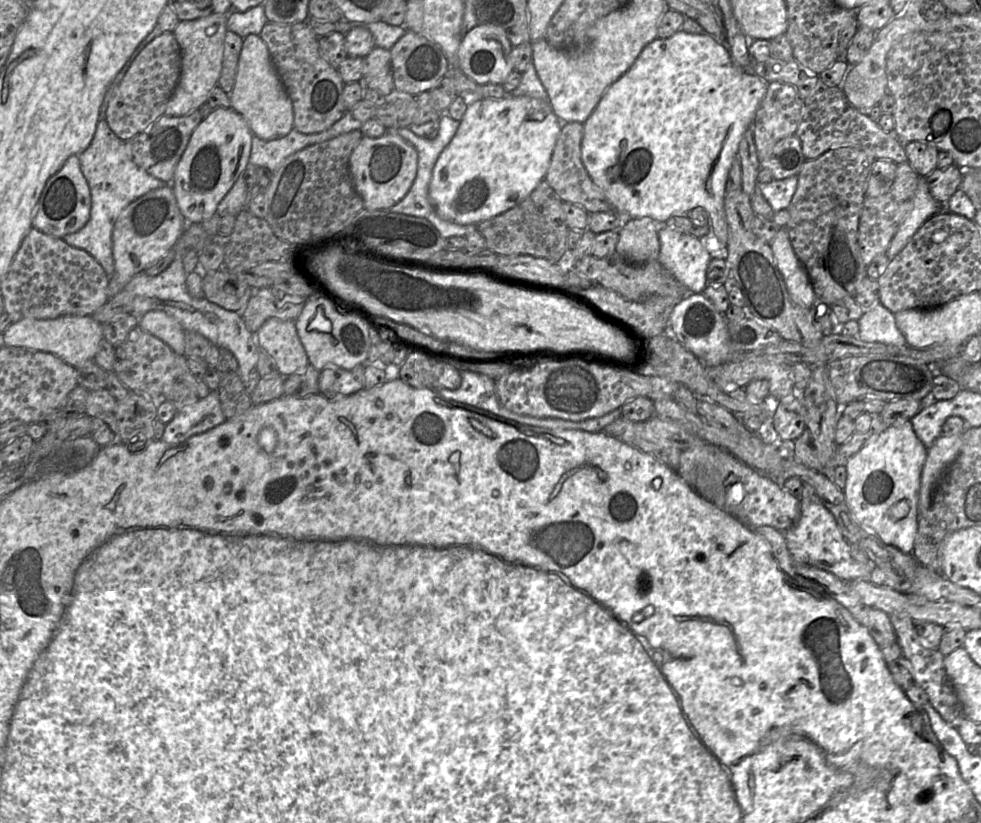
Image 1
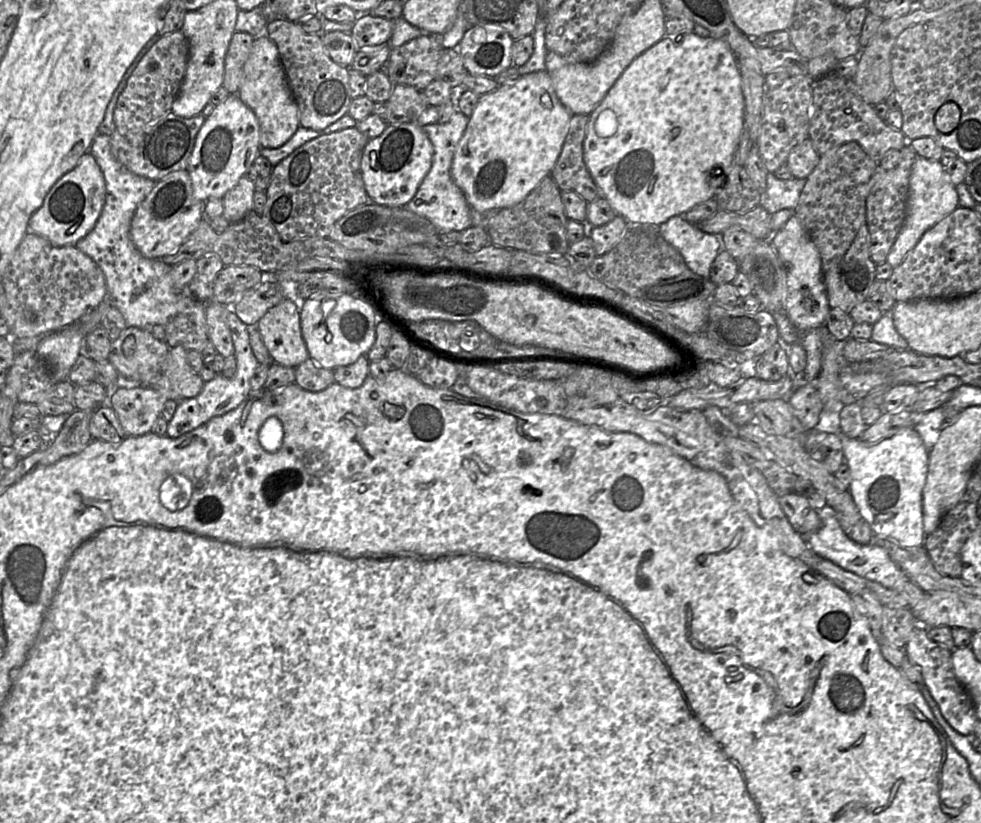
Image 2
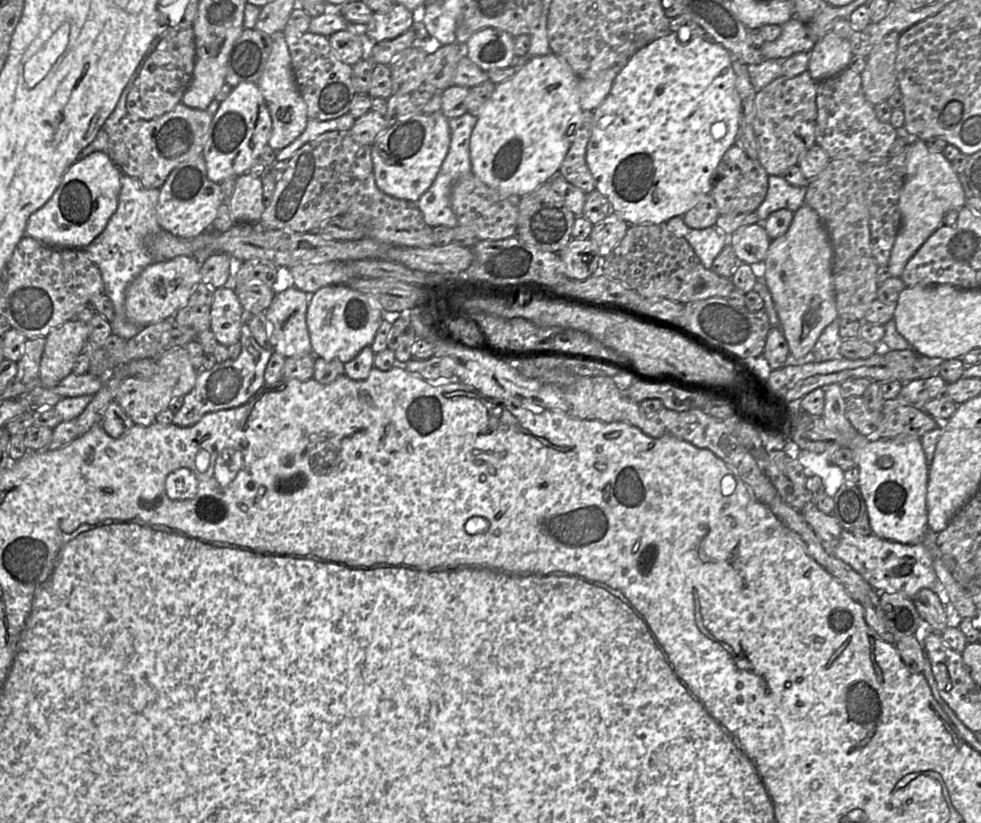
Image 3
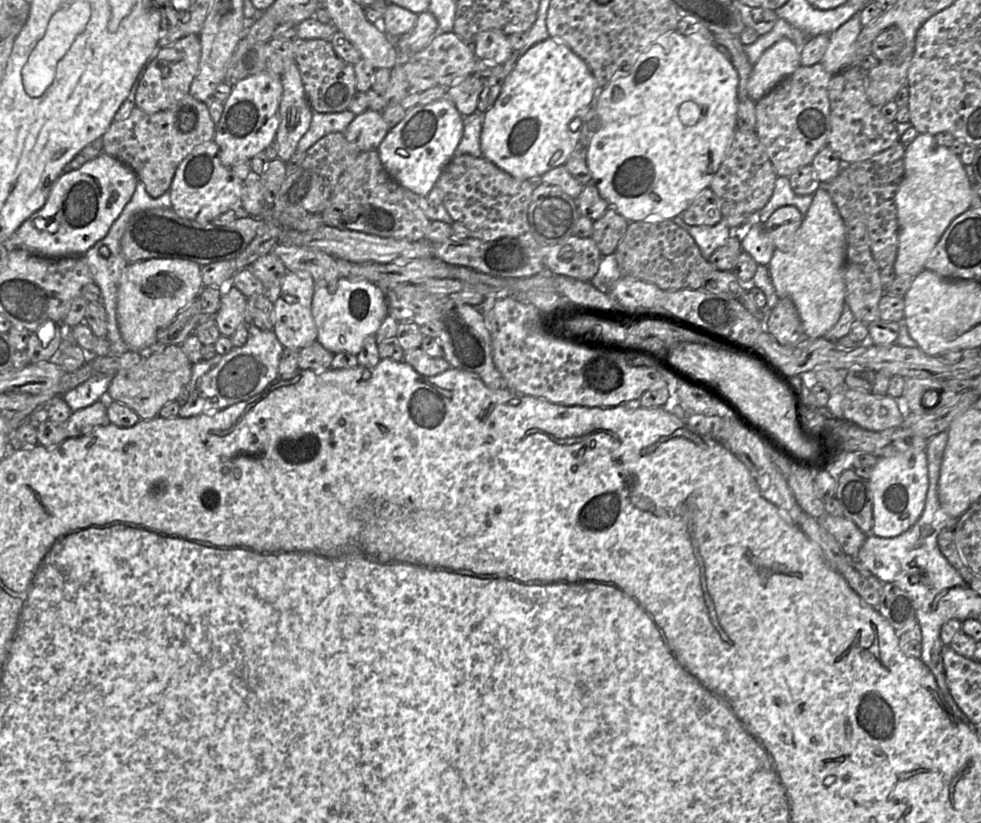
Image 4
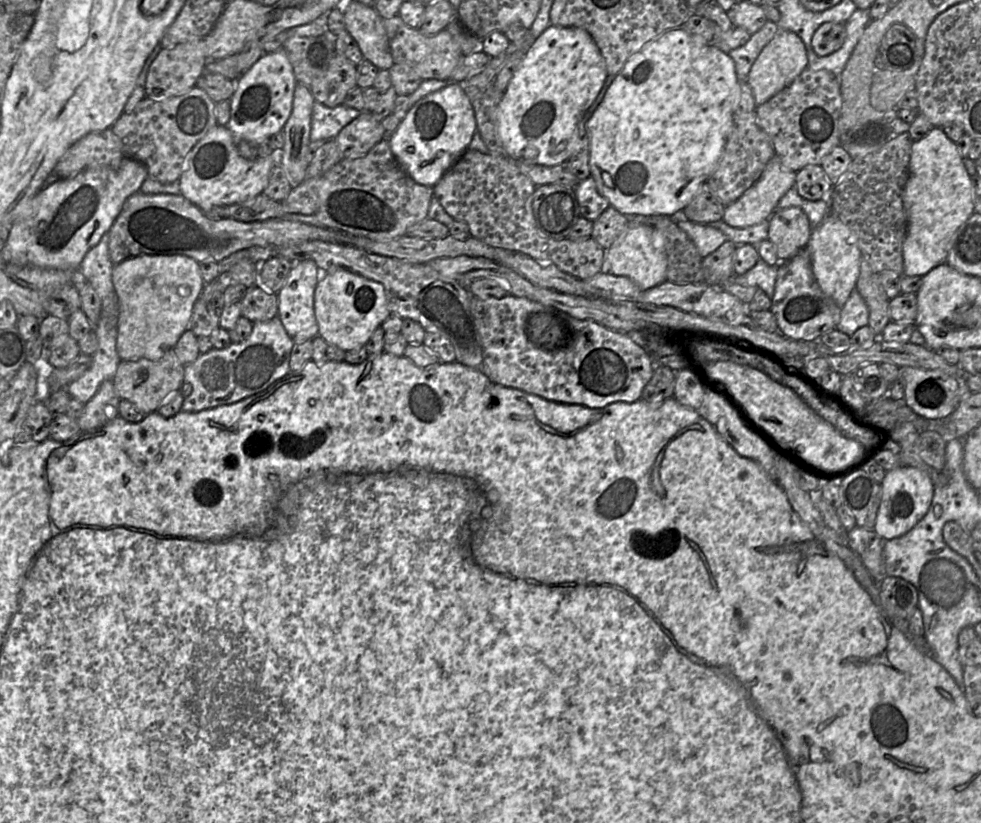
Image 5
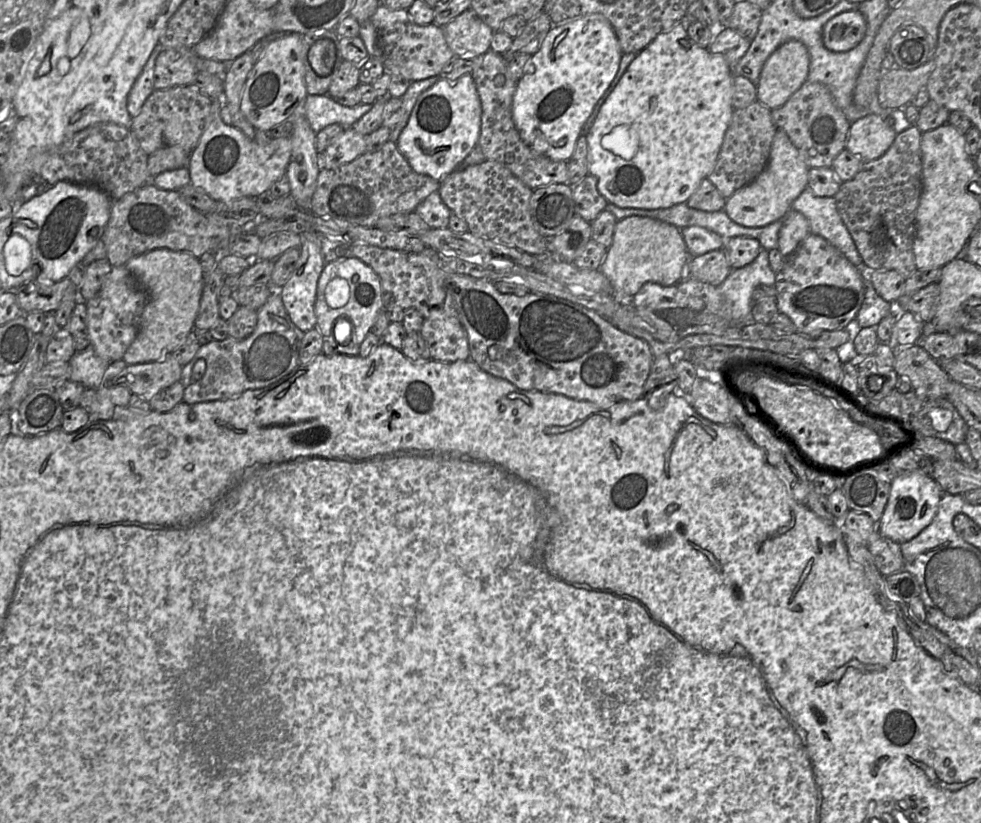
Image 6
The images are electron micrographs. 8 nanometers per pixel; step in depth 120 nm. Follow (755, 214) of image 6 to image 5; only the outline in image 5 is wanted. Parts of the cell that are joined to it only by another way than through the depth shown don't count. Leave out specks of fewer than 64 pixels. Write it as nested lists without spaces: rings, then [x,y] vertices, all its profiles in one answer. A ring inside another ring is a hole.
[[[774,155],[755,184],[725,207],[722,219],[737,228],[769,219],[781,197],[794,186],[795,179],[796,172],[784,168],[780,158]]]

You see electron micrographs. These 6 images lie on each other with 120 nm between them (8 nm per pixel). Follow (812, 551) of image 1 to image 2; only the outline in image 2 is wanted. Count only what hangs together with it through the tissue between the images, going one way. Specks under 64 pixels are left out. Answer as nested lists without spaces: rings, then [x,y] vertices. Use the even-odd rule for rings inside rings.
[[[826,506],[817,511],[822,520],[821,527],[810,535],[803,535],[809,547],[820,557],[846,571],[875,581],[887,589],[893,589],[904,574],[890,558],[886,549],[874,544],[860,545],[849,539],[837,521],[835,512],[830,507]]]

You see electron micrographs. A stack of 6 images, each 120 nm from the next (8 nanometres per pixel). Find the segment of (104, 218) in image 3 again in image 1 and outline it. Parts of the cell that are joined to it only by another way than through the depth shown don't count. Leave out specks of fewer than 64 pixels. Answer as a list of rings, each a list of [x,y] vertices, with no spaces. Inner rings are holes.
[[[72,155],[46,182],[33,213],[32,226],[49,236],[63,239],[84,227],[90,218],[90,212],[90,188],[82,173],[78,155]]]

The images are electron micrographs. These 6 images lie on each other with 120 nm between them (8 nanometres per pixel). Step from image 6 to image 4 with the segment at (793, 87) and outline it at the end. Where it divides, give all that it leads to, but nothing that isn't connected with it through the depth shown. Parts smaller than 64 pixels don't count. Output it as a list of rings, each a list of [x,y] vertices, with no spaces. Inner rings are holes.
[[[784,38],[768,48],[753,65],[748,95],[759,101],[784,78],[801,66],[801,47]]]

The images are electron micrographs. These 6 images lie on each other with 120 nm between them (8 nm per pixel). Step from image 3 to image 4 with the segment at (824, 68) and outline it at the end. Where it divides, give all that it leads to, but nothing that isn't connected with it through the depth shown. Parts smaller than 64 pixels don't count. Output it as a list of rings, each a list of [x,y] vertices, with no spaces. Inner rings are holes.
[[[860,12],[829,34],[829,44],[820,62],[832,75],[839,74],[855,63],[856,42],[863,28]]]

